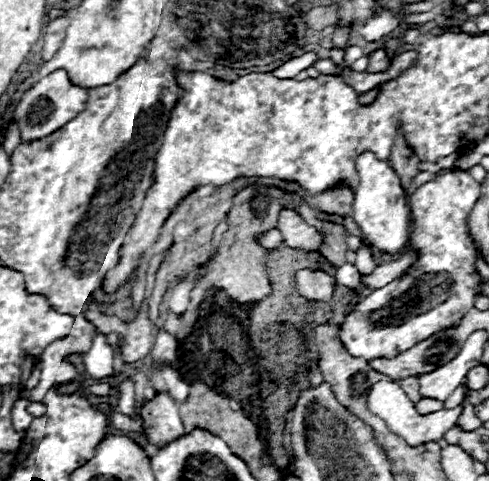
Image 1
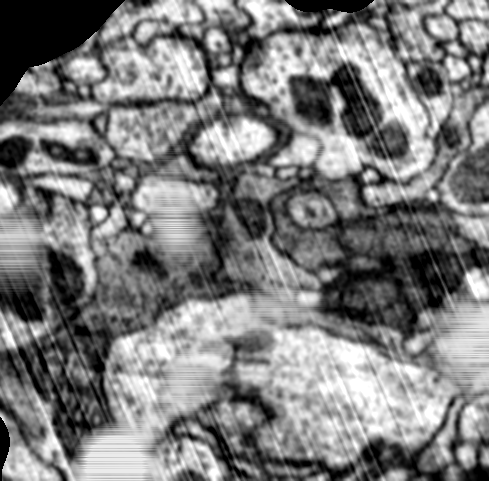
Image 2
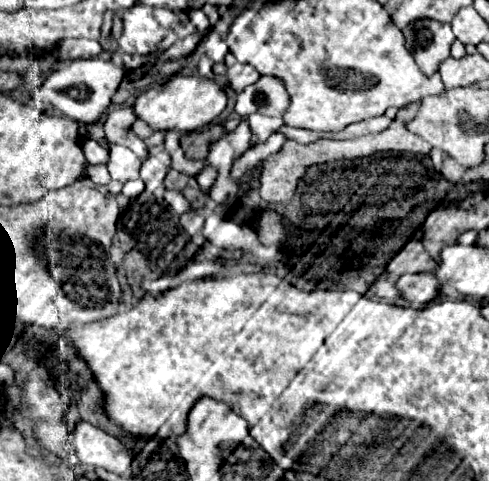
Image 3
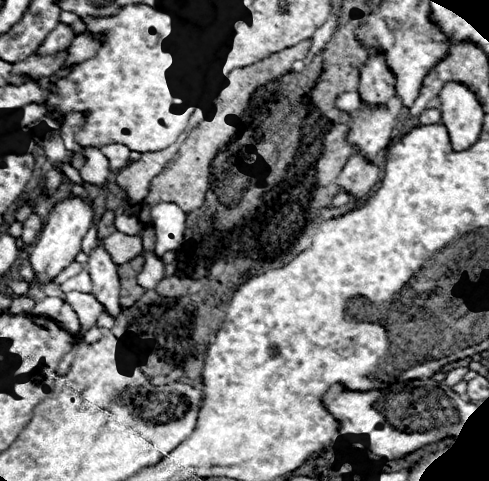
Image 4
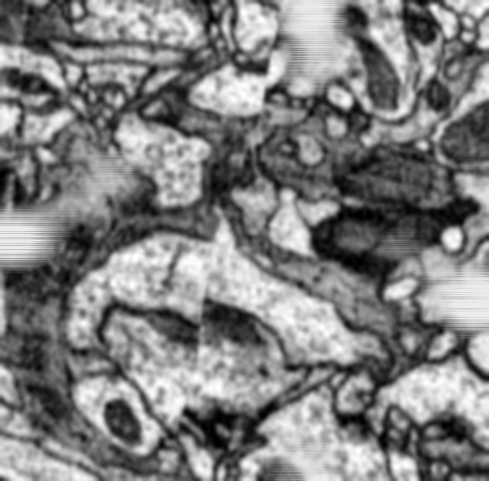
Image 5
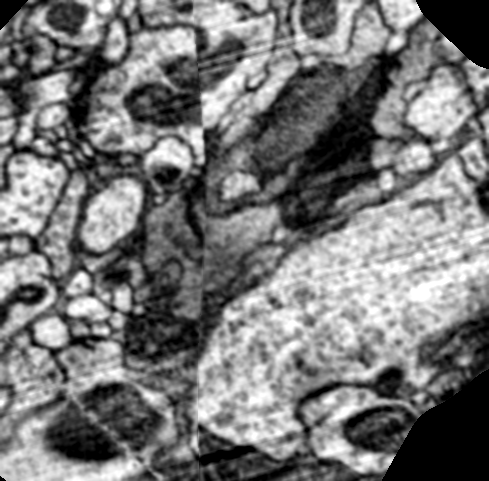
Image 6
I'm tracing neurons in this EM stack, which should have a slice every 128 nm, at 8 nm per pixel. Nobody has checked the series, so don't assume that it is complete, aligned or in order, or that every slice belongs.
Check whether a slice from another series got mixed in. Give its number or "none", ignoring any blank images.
none

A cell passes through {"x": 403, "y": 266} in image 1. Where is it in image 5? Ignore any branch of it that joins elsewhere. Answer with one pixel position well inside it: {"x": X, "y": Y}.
{"x": 339, "y": 96}

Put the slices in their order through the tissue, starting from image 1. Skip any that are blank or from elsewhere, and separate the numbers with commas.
1, 5, 2, 6, 3, 4

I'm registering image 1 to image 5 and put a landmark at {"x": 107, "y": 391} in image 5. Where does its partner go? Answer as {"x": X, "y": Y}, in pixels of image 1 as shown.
{"x": 56, "y": 104}

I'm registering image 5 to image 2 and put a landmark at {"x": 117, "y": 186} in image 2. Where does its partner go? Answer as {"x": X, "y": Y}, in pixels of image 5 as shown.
{"x": 91, "y": 130}

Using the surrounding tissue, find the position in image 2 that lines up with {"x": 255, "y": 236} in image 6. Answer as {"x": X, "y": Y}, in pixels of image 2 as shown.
{"x": 268, "y": 296}

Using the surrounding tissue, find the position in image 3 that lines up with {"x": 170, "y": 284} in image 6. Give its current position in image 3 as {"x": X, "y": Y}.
{"x": 196, "y": 183}

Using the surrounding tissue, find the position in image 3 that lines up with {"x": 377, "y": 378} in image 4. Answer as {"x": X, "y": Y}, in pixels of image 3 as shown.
{"x": 255, "y": 446}

